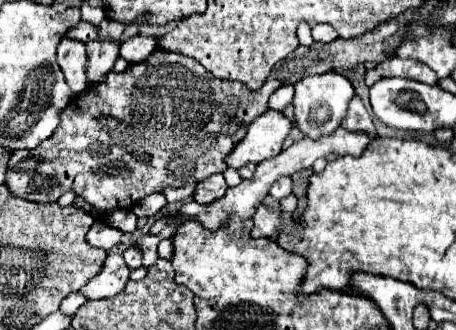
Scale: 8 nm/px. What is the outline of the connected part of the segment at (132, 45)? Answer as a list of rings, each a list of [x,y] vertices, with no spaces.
[[[129,37],[123,45],[121,45],[121,57],[129,63],[139,63],[145,57],[149,57],[153,53],[153,49],[157,47],[157,43],[145,43],[147,37]]]

